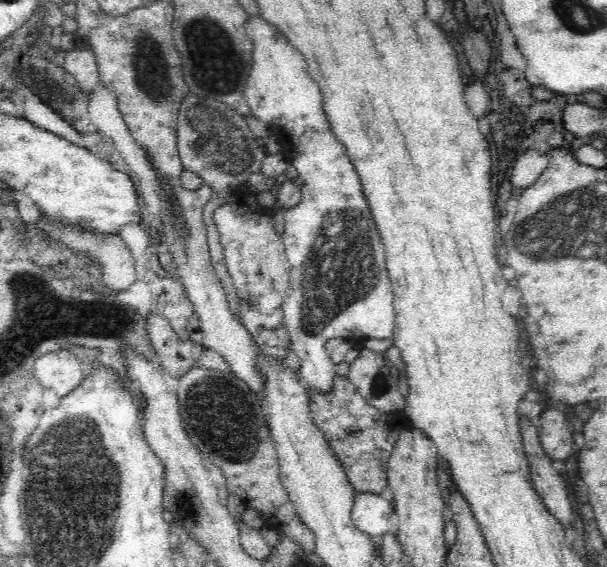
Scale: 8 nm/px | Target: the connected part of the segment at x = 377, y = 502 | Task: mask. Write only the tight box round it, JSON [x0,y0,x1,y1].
[351,493,390,538]

